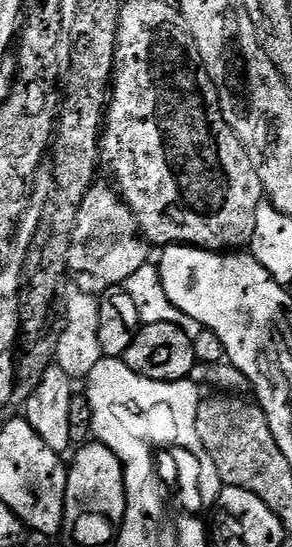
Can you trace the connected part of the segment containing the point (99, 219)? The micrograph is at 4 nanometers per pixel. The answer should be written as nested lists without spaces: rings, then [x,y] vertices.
[[[98,182],[88,190],[84,206],[80,206],[80,214],[76,214],[76,230],[68,250],[68,269],[72,271],[73,283],[75,280],[79,289],[93,294],[125,285],[126,280],[151,259],[151,249],[138,230],[134,212],[117,191],[106,184]]]

